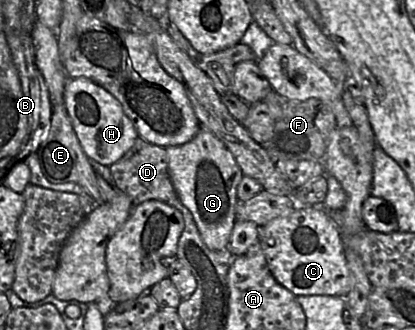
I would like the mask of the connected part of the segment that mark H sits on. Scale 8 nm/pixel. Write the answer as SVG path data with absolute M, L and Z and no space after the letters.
M87 78L67 79L64 102L73 130L84 153L99 164L110 166L120 159L139 137L134 123L124 113L120 102L105 88Z

